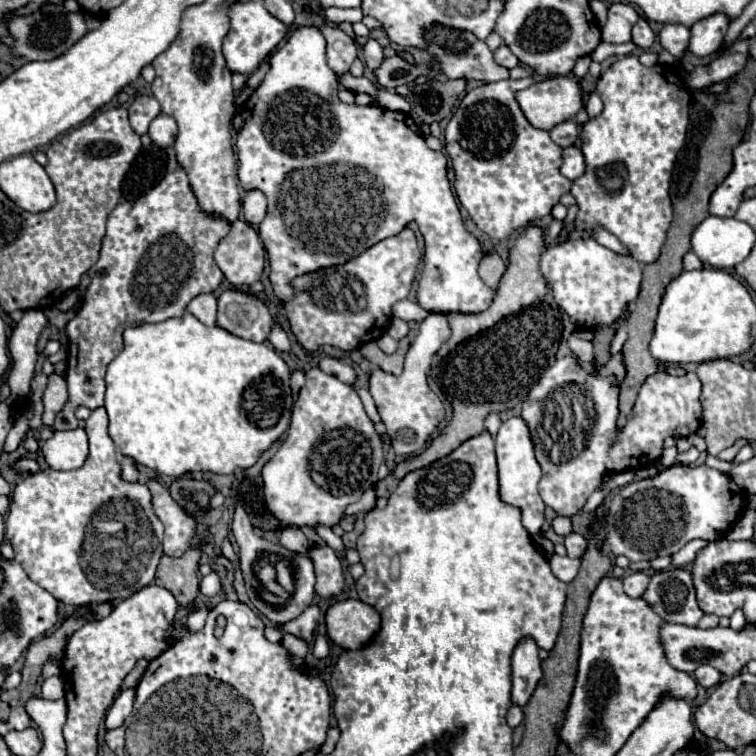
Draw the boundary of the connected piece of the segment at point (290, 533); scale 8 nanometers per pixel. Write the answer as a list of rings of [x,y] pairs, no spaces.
[[[287,530],[287,532],[283,532],[279,542],[285,548],[289,548],[291,552],[297,552],[297,554],[307,554],[309,552],[309,540],[305,538],[305,534],[301,530]]]

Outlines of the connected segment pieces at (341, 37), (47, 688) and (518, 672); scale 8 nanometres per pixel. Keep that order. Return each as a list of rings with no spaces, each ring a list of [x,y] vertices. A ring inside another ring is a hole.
[[[321,26],[321,32],[327,40],[327,62],[335,74],[349,72],[349,66],[357,58],[357,44],[337,26]]]
[[[51,676],[43,682],[43,698],[47,700],[59,700],[63,698],[65,692],[63,692],[63,680],[61,676]]]
[[[525,636],[519,640],[517,648],[513,650],[511,656],[511,668],[513,668],[513,690],[511,698],[515,704],[525,706],[527,700],[531,698],[537,682],[541,680],[541,660],[537,656],[537,644],[533,638]]]

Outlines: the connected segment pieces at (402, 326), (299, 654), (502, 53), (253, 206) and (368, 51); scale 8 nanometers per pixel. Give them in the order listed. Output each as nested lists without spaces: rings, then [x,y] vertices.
[[[392,318],[389,326],[387,327],[386,333],[392,338],[400,340],[401,338],[407,336],[409,331],[410,329],[407,322],[398,318]]]
[[[287,632],[283,634],[283,646],[289,650],[295,666],[297,666],[297,668],[303,668],[303,658],[305,658],[305,654],[309,652],[311,646],[309,646],[303,638],[293,636],[293,634],[287,634]]]
[[[503,44],[503,46],[499,46],[499,50],[495,50],[493,52],[493,56],[495,56],[495,62],[499,64],[499,66],[505,66],[505,68],[515,68],[515,66],[519,66],[519,60],[517,60],[517,56]]]
[[[259,190],[247,192],[243,200],[243,220],[249,222],[251,226],[259,226],[261,220],[265,218],[265,210],[267,210],[267,198],[263,196],[263,192]]]
[[[369,38],[367,44],[365,44],[365,64],[367,64],[371,70],[377,70],[383,60],[385,60],[385,58],[383,58],[381,46],[377,44],[377,40]]]

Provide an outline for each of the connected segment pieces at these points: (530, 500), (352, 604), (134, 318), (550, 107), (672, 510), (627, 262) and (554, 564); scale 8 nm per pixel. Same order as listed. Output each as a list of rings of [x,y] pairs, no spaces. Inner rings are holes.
[[[515,416],[501,424],[497,438],[495,438],[495,454],[497,454],[497,468],[499,468],[499,498],[509,506],[517,506],[521,510],[523,526],[529,534],[539,534],[543,524],[543,510],[545,504],[537,492],[537,484],[541,480],[541,466],[533,454],[533,442],[527,430],[527,424]]]
[[[343,600],[333,604],[327,614],[329,638],[345,650],[361,650],[379,632],[379,612],[361,600]]]
[[[177,168],[175,172],[167,174],[151,192],[137,198],[135,202],[121,202],[107,218],[107,236],[103,240],[101,256],[97,264],[89,270],[91,284],[85,292],[85,300],[81,310],[75,314],[75,318],[67,324],[67,336],[69,336],[69,358],[67,358],[67,390],[69,398],[63,406],[63,410],[55,416],[53,430],[73,430],[79,426],[79,420],[75,418],[75,410],[79,406],[87,406],[89,410],[95,410],[103,406],[103,394],[105,394],[105,370],[107,364],[123,350],[123,328],[139,326],[139,324],[151,324],[151,322],[163,322],[169,318],[183,316],[187,302],[195,298],[197,294],[215,292],[219,284],[223,282],[223,272],[217,268],[213,260],[213,252],[217,244],[227,236],[231,230],[231,224],[227,220],[209,218],[203,214],[197,206],[197,198],[191,192],[191,186],[187,182],[187,174]]]
[[[555,76],[535,82],[527,90],[515,94],[515,98],[531,126],[551,130],[553,126],[571,120],[581,110],[583,92],[575,78]]]
[[[673,466],[667,472],[635,480],[615,492],[605,518],[605,544],[615,556],[625,556],[629,562],[671,556],[691,540],[701,538],[711,542],[723,538],[745,504],[745,494],[741,494],[729,474],[709,466]]]
[[[591,236],[571,238],[563,244],[547,248],[547,252],[541,256],[541,272],[553,290],[555,302],[559,302],[559,306],[571,316],[577,328],[601,328],[613,324],[623,314],[627,304],[637,298],[641,284],[641,264],[635,258],[617,254],[597,244]]]
[[[551,556],[549,558],[549,564],[551,564],[551,570],[553,574],[563,580],[563,582],[571,582],[577,572],[579,572],[579,566],[581,566],[581,558],[567,558],[567,556]]]

